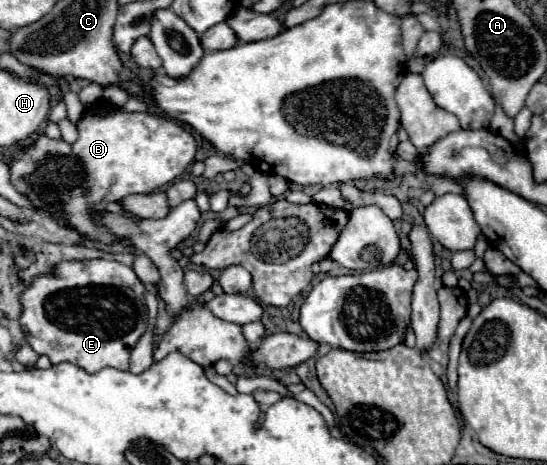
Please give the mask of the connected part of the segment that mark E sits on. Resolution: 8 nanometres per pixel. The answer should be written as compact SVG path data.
M92 259L92 261L62 261L50 273L36 275L32 283L22 291L22 315L20 327L26 335L28 345L38 355L48 355L50 361L74 363L88 373L96 373L104 367L114 367L120 371L128 371L130 351L146 331L146 285L134 275L132 267L126 267L118 261Z

